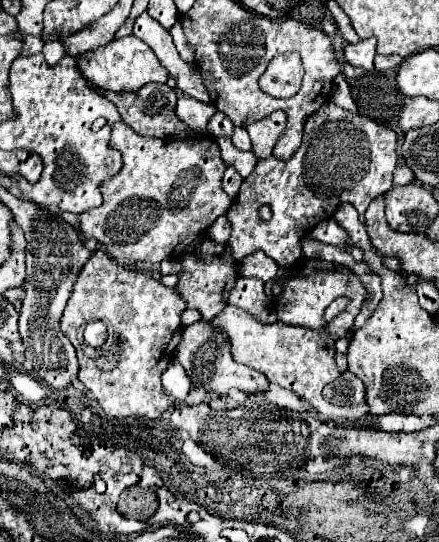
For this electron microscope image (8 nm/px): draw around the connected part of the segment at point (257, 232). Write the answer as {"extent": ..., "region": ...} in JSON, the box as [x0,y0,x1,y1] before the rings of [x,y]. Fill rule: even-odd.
{"extent":[227,102,397,268],"region":[[[333,102],[323,104],[315,114],[307,118],[303,130],[303,144],[299,146],[295,156],[291,156],[289,160],[279,160],[275,156],[259,160],[253,172],[243,180],[237,200],[231,204],[227,212],[227,220],[231,222],[233,228],[229,244],[231,252],[235,252],[235,260],[243,260],[247,254],[263,250],[281,268],[293,266],[303,254],[301,238],[307,236],[311,228],[315,228],[319,222],[329,220],[335,214],[335,210],[345,202],[351,202],[359,210],[359,214],[363,214],[373,198],[381,196],[393,186],[395,164],[397,164],[397,134],[391,128],[375,124],[365,116],[343,110]],[[263,204],[269,204],[273,210],[269,222],[257,220],[257,208]]]}

